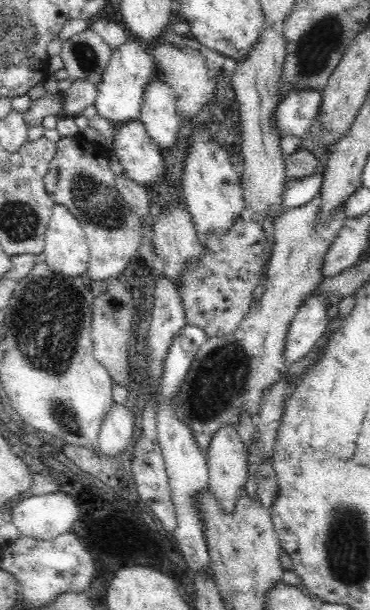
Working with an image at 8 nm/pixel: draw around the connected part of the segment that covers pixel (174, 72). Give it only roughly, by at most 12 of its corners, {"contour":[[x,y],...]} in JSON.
{"contour":[[159,38],[156,76],[175,91],[179,116],[217,100],[200,51]]}

